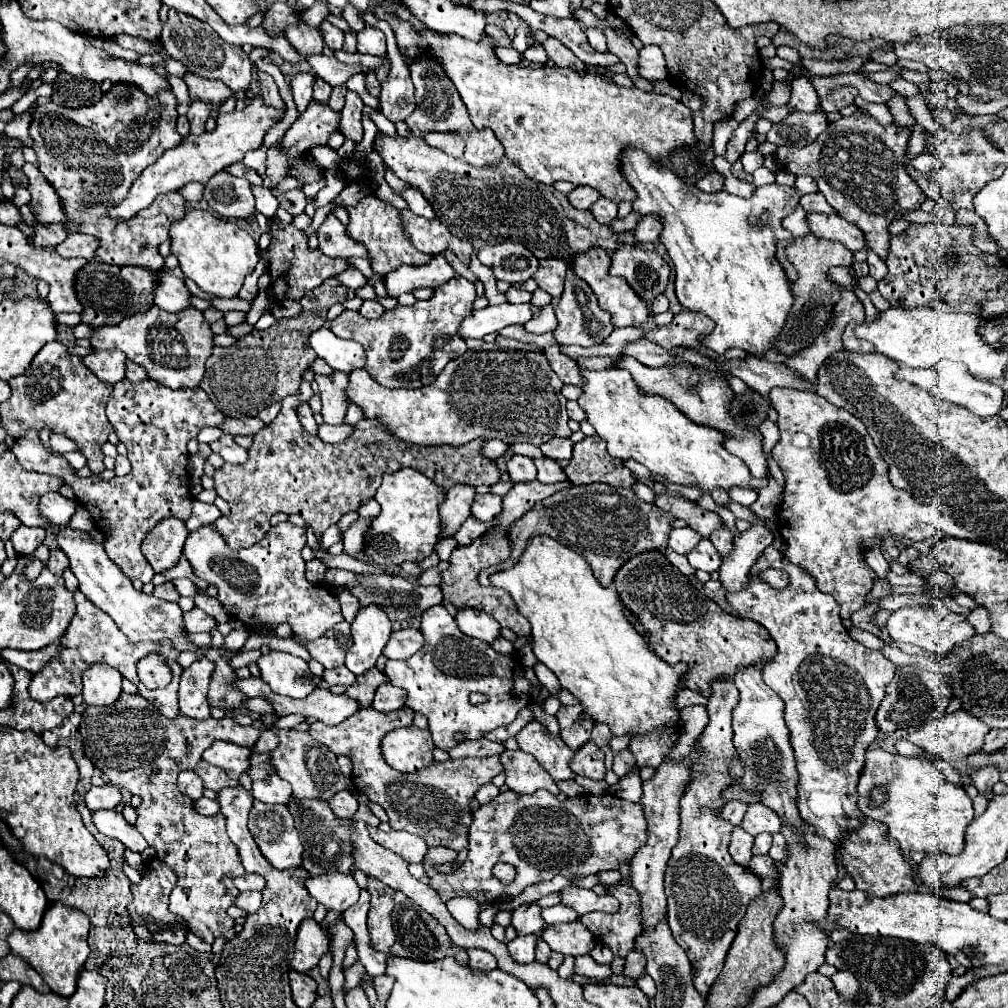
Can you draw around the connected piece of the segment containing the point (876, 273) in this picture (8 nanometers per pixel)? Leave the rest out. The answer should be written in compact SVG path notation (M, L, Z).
M873 252L867 254L867 266L869 266L869 276L875 278L875 280L881 280L887 274L885 262L879 256L875 256Z

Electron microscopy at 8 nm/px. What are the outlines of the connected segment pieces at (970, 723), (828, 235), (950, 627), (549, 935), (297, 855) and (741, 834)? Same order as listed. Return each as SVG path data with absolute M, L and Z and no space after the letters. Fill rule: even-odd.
M953 712L953 714L947 714L943 716L941 720L931 720L931 722L925 722L919 730L911 732L907 736L909 742L913 742L915 746L935 754L937 758L945 760L945 762L953 762L953 760L959 760L959 758L965 758L969 756L971 752L979 752L981 746L983 746L983 738L985 734L989 732L987 724L983 724L981 720L973 718L969 712Z
M807 214L807 224L811 234L821 240L835 240L851 252L865 248L863 232L837 214Z
M915 606L915 608L895 610L888 618L886 627L893 640L915 644L937 656L947 654L955 644L969 640L975 634L975 628L967 622L965 616L955 614L945 606Z
M581 922L549 926L543 932L543 940L549 944L553 952L573 958L581 954L589 954L591 948L595 946L595 936Z
M253 802L251 814L249 814L249 832L253 840L257 842L259 850L271 862L273 868L285 870L285 868L297 868L303 862L303 844L299 840L297 828L293 824L293 816L289 814L287 806L273 806L273 804L263 804L263 802Z
M735 826L733 828L733 832L731 832L731 844L729 844L729 854L731 854L731 858L739 864L739 866L743 866L743 868L747 868L747 864L749 864L749 860L751 860L751 846L753 846L753 836L751 834L747 834L741 826Z

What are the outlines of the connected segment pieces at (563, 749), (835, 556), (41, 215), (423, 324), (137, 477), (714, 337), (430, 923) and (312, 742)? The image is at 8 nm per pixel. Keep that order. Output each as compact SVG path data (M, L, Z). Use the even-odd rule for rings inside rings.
M533 720L515 738L523 752L529 752L539 764L545 766L547 772L551 772L555 782L575 778L575 772L569 766L573 762L575 752L567 748L567 744L563 744L561 736L553 740L549 730L537 720Z
M773 388L769 398L779 414L777 426L781 430L781 438L773 448L773 458L785 476L785 496L779 514L779 532L787 542L785 556L815 576L817 588L835 596L841 608L841 618L849 618L855 610L865 606L865 596L877 580L877 574L865 562L865 548L861 544L869 538L881 538L889 534L903 538L913 536L913 542L925 540L937 530L931 510L917 502L909 492L897 490L889 482L887 462L879 456L873 438L859 418L843 408L833 406L817 392Z
M25 164L23 172L29 180L27 190L31 192L31 202L29 208L35 214L35 218L47 226L47 224L67 224L67 216L63 216L63 206L61 200L55 196L55 190L51 184L47 184L45 176L39 172L37 166Z
M463 276L451 278L435 290L437 294L429 300L417 300L411 306L397 304L375 320L363 318L359 312L345 310L331 322L331 332L339 338L355 340L365 348L365 370L379 384L387 388L423 388L439 376L447 362L465 354L467 344L459 336L459 324L473 312L473 300L477 298L475 284Z
M121 380L113 386L107 402L107 418L119 434L119 440L129 450L133 470L127 476L115 476L113 480L101 480L97 476L77 478L65 458L47 452L37 432L27 432L21 440L17 440L13 454L25 470L63 478L65 484L73 488L81 506L89 510L95 528L103 532L107 556L125 572L125 576L151 582L155 572L151 572L151 564L141 554L141 542L165 516L179 516L181 520L191 516L191 508L187 508L187 504L191 504L191 494L185 446L199 434L201 428L219 426L225 416L201 388L171 390L153 380L143 380L137 384Z
M625 148L619 168L627 184L637 192L637 200L633 200L633 212L641 216L655 214L663 224L659 242L667 248L667 254L675 268L675 294L679 304L685 310L701 312L715 322L713 332L707 336L707 340L703 340L703 344L717 354L723 354L729 348L741 348L749 354L763 354L771 350L773 338L783 328L787 312L793 304L785 270L781 268L775 256L777 242L791 238L791 234L781 226L781 222L787 214L793 212L793 208L799 204L799 198L803 194L817 192L815 180L811 180L811 176L799 176L795 190L789 186L769 184L755 188L751 198L741 198L725 190L715 194L705 194L697 186L685 184L663 162L659 160L653 162L653 158L643 154L643 150L639 148Z
M405 902L405 904L399 904L399 906L393 908L393 928L395 928L397 942L391 946L391 954L395 954L395 956L405 956L405 958L413 958L413 960L425 960L425 962L451 956L461 966L469 964L467 952L463 948L455 946L447 938L445 928L433 916L429 916L427 912L423 912L419 906L415 906L411 902Z
M271 728L271 730L279 738L279 746L269 752L271 764L275 768L275 774L291 784L295 798L329 800L335 792L349 788L349 780L339 770L337 756L325 744L317 744L317 740L313 736L309 736L309 732L281 730L281 728Z

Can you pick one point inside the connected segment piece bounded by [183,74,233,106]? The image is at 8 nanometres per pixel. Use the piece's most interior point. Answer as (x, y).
(199, 88)

